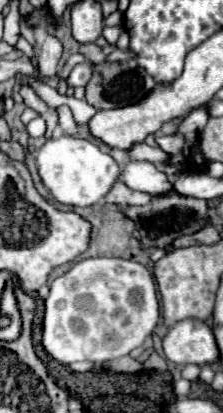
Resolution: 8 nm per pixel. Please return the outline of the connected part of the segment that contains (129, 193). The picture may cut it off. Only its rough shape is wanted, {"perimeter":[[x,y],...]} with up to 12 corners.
{"perimeter":[[117,180],[105,200],[119,206],[143,206],[165,194],[131,190]]}

